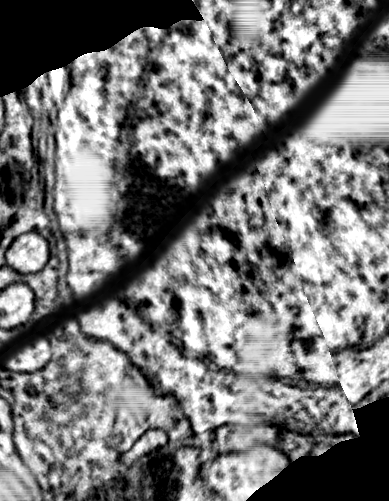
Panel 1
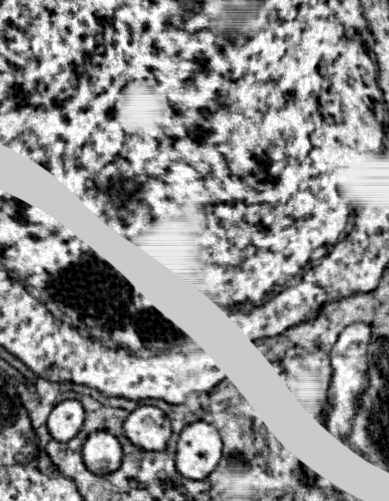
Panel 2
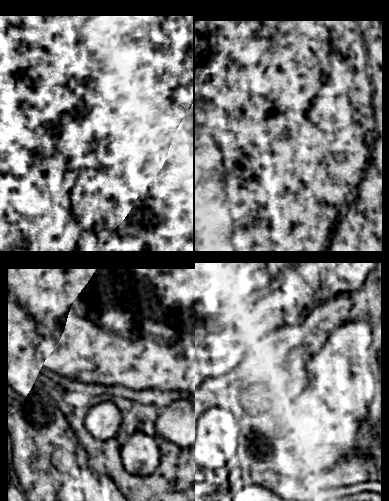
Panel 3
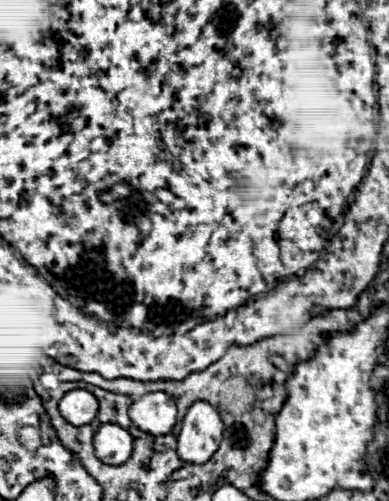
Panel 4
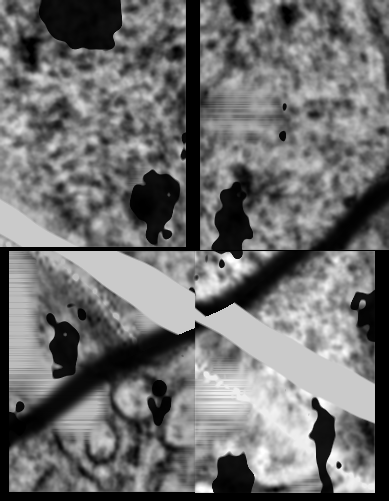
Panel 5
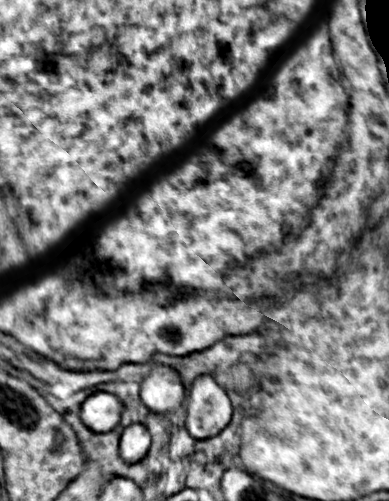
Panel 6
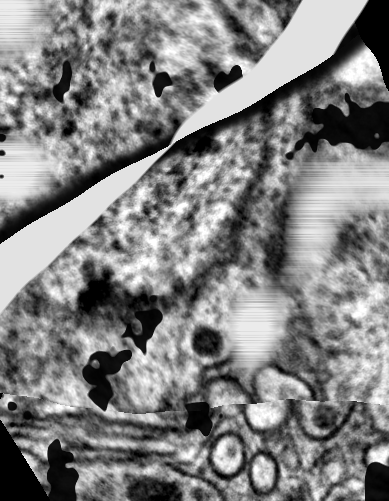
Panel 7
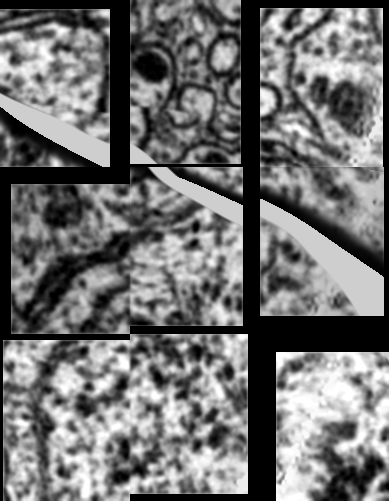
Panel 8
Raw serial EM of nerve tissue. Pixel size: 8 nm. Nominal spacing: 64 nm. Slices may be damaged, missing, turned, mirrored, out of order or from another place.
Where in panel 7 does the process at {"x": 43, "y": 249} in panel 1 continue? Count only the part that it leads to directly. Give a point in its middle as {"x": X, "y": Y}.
{"x": 228, "y": 456}

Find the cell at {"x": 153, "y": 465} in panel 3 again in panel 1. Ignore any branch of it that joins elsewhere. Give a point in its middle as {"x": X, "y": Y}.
{"x": 12, "y": 306}

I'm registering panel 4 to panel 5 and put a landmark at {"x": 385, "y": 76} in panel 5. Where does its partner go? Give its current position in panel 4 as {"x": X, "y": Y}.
{"x": 370, "y": 84}

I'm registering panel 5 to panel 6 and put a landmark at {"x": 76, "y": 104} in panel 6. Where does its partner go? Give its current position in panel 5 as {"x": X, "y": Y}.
{"x": 54, "y": 92}

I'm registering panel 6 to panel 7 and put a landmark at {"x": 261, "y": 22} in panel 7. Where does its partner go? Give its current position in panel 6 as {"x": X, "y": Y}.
{"x": 354, "y": 57}

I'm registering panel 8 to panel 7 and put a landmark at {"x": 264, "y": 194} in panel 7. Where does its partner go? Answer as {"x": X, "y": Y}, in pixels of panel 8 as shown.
{"x": 118, "y": 268}

